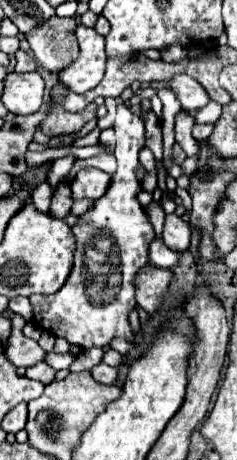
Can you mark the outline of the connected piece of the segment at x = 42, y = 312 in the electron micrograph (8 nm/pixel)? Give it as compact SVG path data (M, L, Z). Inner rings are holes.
M117 106L115 118L115 158L117 170L111 176L111 184L107 192L95 200L91 210L79 216L73 226L75 236L75 258L73 270L63 284L63 288L51 296L35 294L31 296L31 306L35 314L35 324L59 338L65 338L69 344L77 344L81 348L105 348L117 336L125 340L133 340L129 326L129 312L135 308L135 286L133 278L139 268L143 268L147 260L147 244L155 238L153 226L137 200L141 192L141 182L137 178L139 168L139 152L145 148L145 128L143 120L129 110L129 106Z

